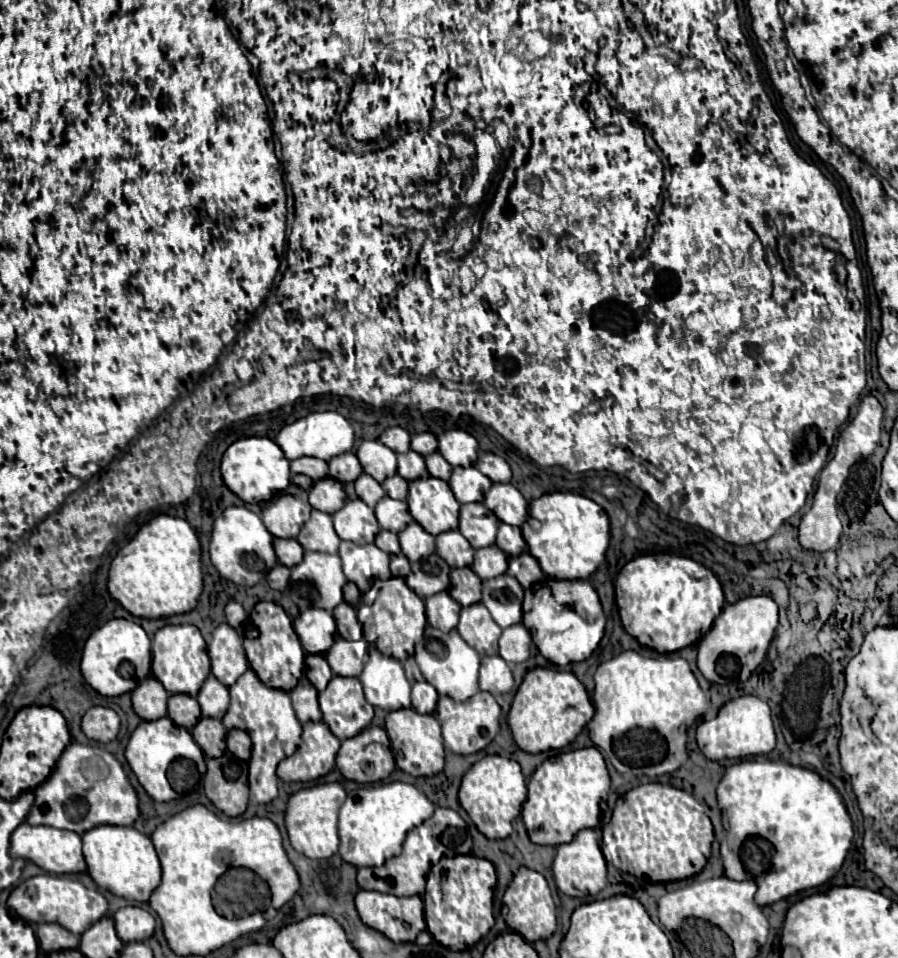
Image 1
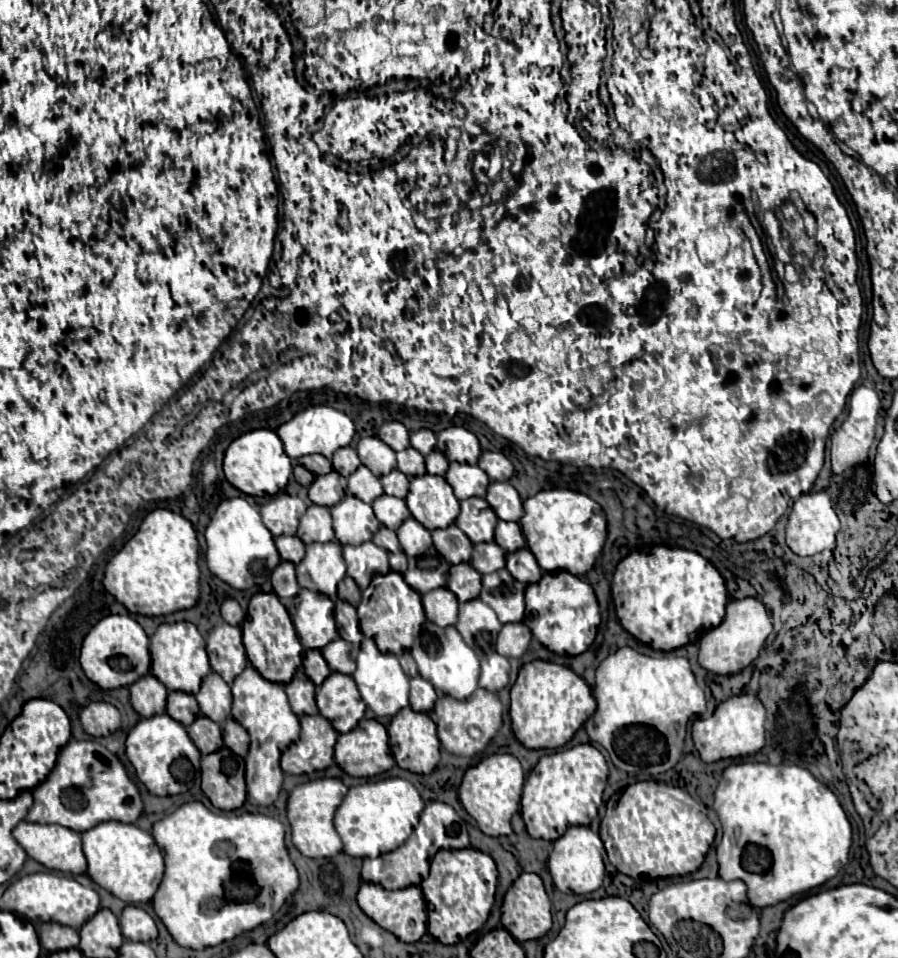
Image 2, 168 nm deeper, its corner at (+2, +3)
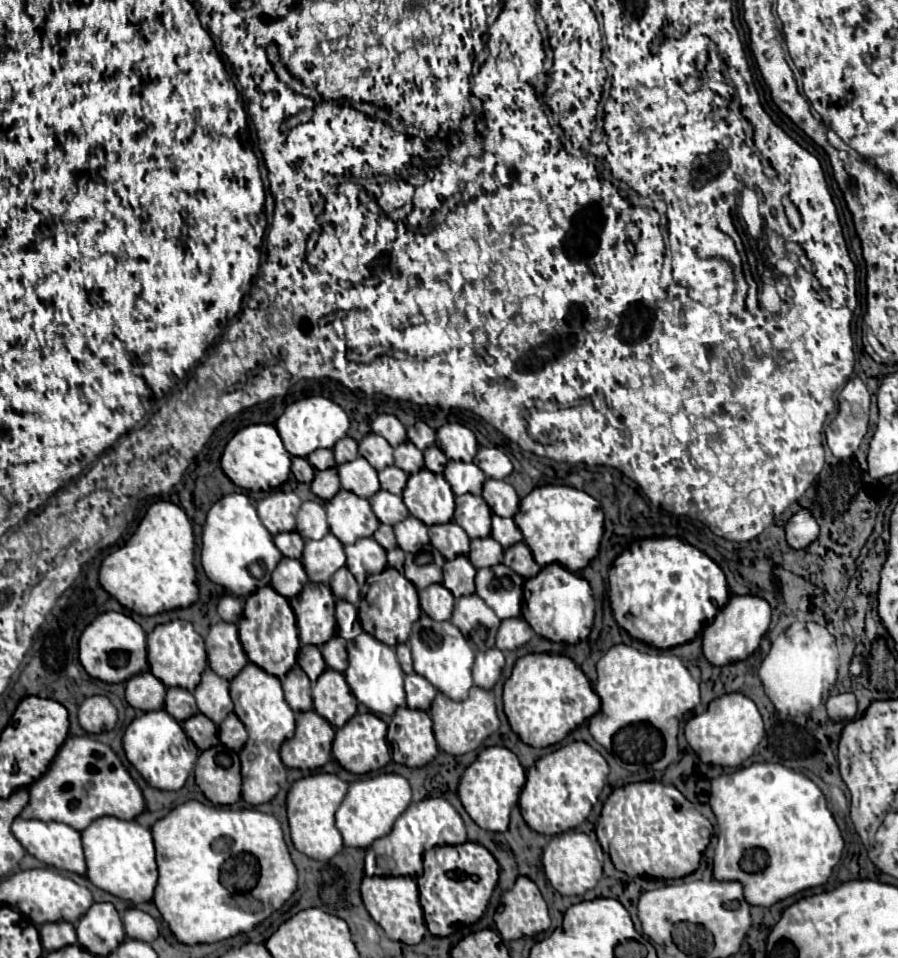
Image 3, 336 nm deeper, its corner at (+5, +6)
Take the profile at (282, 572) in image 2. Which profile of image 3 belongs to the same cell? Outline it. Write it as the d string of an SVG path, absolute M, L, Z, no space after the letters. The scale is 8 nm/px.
M283 558L271 574L271 586L285 598L293 598L293 594L299 594L307 582L309 578L305 574L305 568L299 560L293 558Z

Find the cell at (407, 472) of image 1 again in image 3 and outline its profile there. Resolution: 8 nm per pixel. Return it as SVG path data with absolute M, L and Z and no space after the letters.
M403 442L395 448L395 466L407 474L415 474L423 468L423 452L411 442Z

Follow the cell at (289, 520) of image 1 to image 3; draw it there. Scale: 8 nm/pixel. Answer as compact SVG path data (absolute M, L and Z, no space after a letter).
M277 490L257 504L257 514L263 526L275 536L281 532L291 532L295 528L295 516L301 508L301 500L295 492Z

